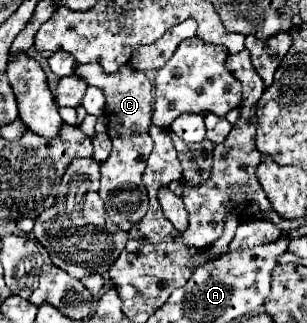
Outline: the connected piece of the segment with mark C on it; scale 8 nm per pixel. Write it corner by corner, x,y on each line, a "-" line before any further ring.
78,64
76,74
80,74
88,86
98,86
106,94
106,118
108,136
112,138
112,154
102,166
100,178
100,198
104,200
110,220
120,226
120,230
130,230
138,220
144,218
148,208
148,194
142,184
142,172
152,152
152,138
148,134
152,118
152,84
144,72
130,66
122,66
114,74
104,74
100,64

